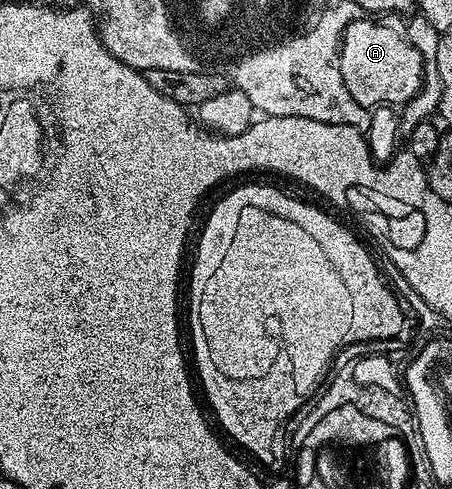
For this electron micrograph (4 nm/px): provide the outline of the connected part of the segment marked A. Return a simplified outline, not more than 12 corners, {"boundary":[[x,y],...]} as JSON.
{"boundary":[[350,24],[342,79],[367,109],[410,103],[418,47],[391,26]]}

